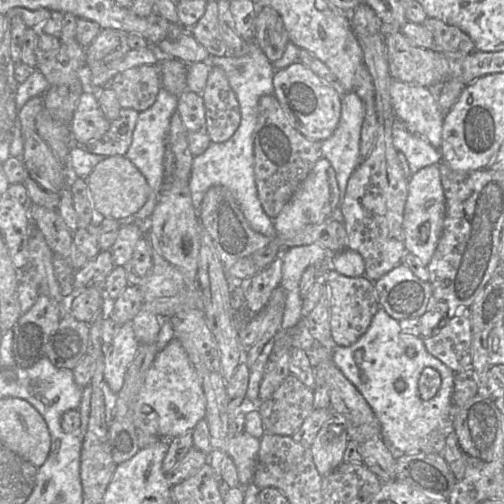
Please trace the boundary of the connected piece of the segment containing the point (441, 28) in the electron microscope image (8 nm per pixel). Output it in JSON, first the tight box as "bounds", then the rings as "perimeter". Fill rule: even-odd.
{"bounds":[422,17,476,55],"perimeter":[[[426,17],[422,24],[432,32],[436,50],[465,55],[476,51],[472,39],[460,28],[431,17]]]}

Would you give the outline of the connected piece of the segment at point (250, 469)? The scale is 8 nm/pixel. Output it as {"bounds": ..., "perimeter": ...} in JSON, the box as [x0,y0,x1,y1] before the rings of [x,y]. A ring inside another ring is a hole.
{"bounds":[227,431,260,486],"perimeter":[[[244,431],[228,438],[227,453],[236,465],[240,486],[252,484],[259,447],[260,439]]]}

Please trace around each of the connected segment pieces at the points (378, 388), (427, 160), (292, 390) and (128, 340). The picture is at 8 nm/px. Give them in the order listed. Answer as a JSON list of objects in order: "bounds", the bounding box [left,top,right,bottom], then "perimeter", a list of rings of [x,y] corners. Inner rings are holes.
[{"bounds":[332,307,455,454],"perimeter":[[[380,307],[366,332],[355,343],[333,349],[332,360],[373,410],[381,425],[380,439],[394,454],[442,454],[449,428],[447,421],[455,372],[426,350],[423,337],[402,332],[399,321]],[[426,367],[440,374],[441,385],[434,397],[422,400],[418,380]],[[399,380],[406,382],[405,390],[396,389]]]},{"bounds":[392,119,441,174],"perimeter":[[[398,119],[393,121],[392,139],[397,151],[403,152],[406,156],[412,174],[424,167],[441,162],[439,149],[430,144],[423,136],[406,129]]]},{"bounds":[258,375,314,436],"perimeter":[[[288,375],[266,400],[258,403],[265,432],[292,436],[314,411],[313,399],[311,388]]]},{"bounds":[104,323,139,394],"perimeter":[[[131,323],[122,324],[111,343],[104,344],[104,380],[118,394],[139,347]]]}]

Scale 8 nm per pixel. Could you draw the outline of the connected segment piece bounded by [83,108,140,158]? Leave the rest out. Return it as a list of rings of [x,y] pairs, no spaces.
[[[122,108],[119,116],[111,121],[107,133],[99,140],[84,144],[86,151],[103,155],[106,158],[125,155],[131,142],[133,131],[140,112],[131,108]]]

